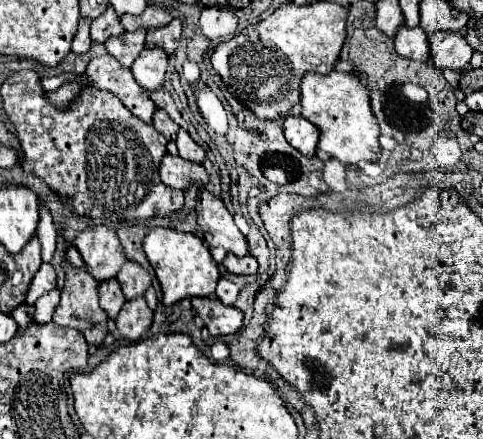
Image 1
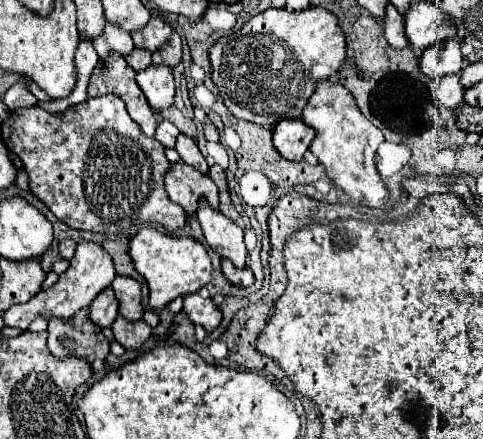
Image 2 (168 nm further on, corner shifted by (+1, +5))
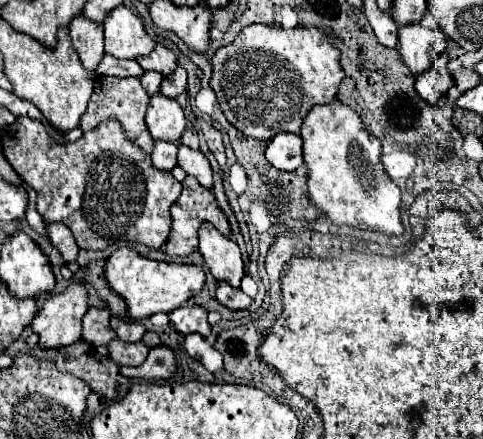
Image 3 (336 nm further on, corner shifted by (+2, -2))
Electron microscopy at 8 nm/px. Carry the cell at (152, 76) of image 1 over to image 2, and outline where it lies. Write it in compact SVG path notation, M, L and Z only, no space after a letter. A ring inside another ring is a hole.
M151 65L151 69L137 73L137 83L155 113L173 107L175 83L173 83L171 69L163 69L163 65L159 67Z

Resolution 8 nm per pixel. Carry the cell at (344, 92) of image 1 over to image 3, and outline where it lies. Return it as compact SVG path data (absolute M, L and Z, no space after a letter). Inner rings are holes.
M342 102L316 104L308 116L304 118L302 132L304 140L304 162L308 164L308 190L312 202L322 208L322 212L336 224L348 224L360 230L380 230L386 234L402 234L400 222L400 188L388 178L380 164L382 144L376 136L372 136L356 110Z

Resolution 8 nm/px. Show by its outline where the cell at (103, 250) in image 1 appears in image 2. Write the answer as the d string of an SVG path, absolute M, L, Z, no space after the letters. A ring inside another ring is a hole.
M81 241L77 245L75 257L71 259L69 269L59 277L59 281L51 289L45 289L45 291L37 293L31 301L27 301L23 305L13 305L11 309L7 309L7 313L5 313L7 327L15 327L15 329L25 331L31 325L31 321L37 319L37 317L45 317L45 319L57 317L57 319L65 319L67 321L79 309L89 307L89 303L95 299L95 295L99 295L103 289L107 289L113 279L115 279L115 267L111 265L109 253L105 253L101 249L101 245Z

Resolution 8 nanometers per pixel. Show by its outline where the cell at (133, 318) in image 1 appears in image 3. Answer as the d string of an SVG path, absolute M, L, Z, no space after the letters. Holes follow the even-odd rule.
M114 340L108 344L110 350L110 358L118 364L118 366L140 366L146 356L148 356L148 346L144 342L138 344L126 344L122 340Z

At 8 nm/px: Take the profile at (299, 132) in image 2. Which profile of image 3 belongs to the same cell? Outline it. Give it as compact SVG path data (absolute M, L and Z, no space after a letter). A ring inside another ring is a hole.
M278 134L268 142L266 160L278 170L296 170L302 160L302 138L298 134Z

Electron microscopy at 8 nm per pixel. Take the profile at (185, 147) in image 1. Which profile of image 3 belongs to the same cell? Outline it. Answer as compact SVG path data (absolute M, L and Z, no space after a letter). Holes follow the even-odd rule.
M180 146L178 150L178 166L186 172L198 178L198 182L206 188L212 186L212 170L208 158L200 150L192 150L188 146Z

